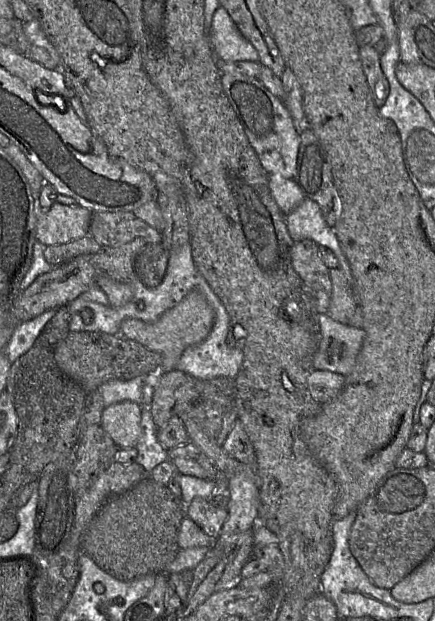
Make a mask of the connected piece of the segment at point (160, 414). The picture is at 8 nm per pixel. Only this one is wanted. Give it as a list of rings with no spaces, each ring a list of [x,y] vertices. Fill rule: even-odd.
[[[179,370],[147,374],[148,385],[154,389],[150,412],[156,427],[162,428],[173,416],[189,416],[218,445],[222,446],[237,419],[236,389],[232,378],[203,380]]]

